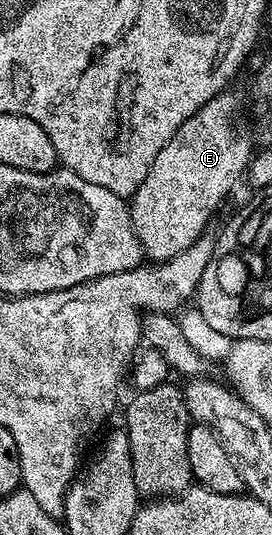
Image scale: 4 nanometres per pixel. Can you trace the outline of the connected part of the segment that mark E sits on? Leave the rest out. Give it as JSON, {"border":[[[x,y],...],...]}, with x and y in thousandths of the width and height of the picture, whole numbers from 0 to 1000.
{"border":[[[824,170],[768,185],[754,200],[739,200],[577,282],[577,297],[563,297],[563,312],[540,316],[533,335],[504,350],[504,357],[474,370],[482,415],[496,421],[496,436],[526,456],[526,471],[559,490],[618,488],[636,477],[665,477],[728,443],[765,434],[761,419],[776,404],[805,391],[805,381],[849,361],[849,351],[879,338],[879,329],[908,316],[923,301],[923,256],[864,228],[879,202],[901,189],[853,170]]]}

